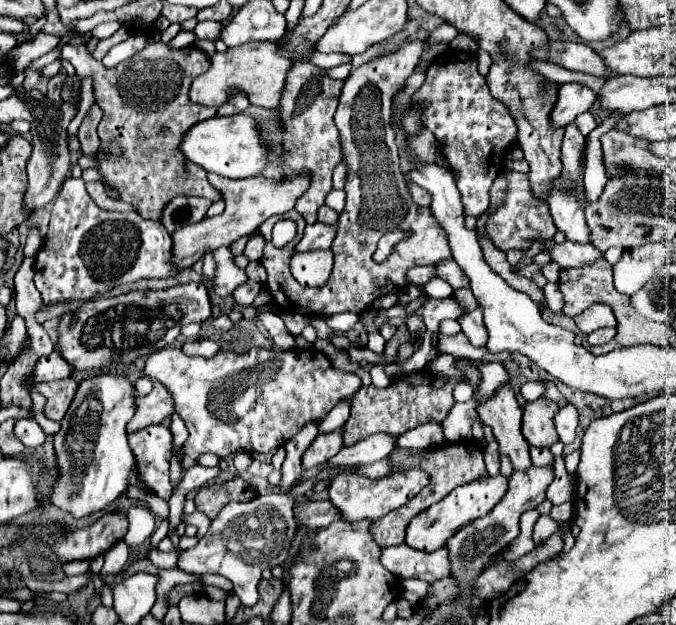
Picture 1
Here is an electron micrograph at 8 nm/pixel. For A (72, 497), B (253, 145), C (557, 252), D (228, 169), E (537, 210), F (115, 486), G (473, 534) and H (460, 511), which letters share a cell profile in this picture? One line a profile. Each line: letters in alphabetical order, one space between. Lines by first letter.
A F
B D
C
E
G
H

